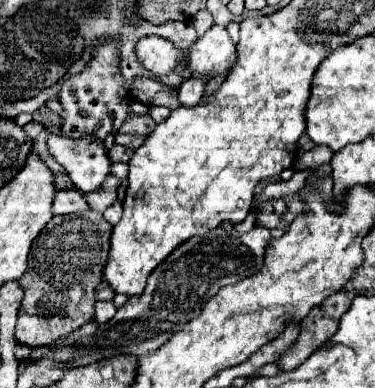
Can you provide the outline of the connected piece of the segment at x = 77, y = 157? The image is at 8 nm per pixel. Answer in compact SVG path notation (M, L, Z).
M49 134L47 150L81 192L97 190L109 176L111 160L97 142L71 142L71 138Z

